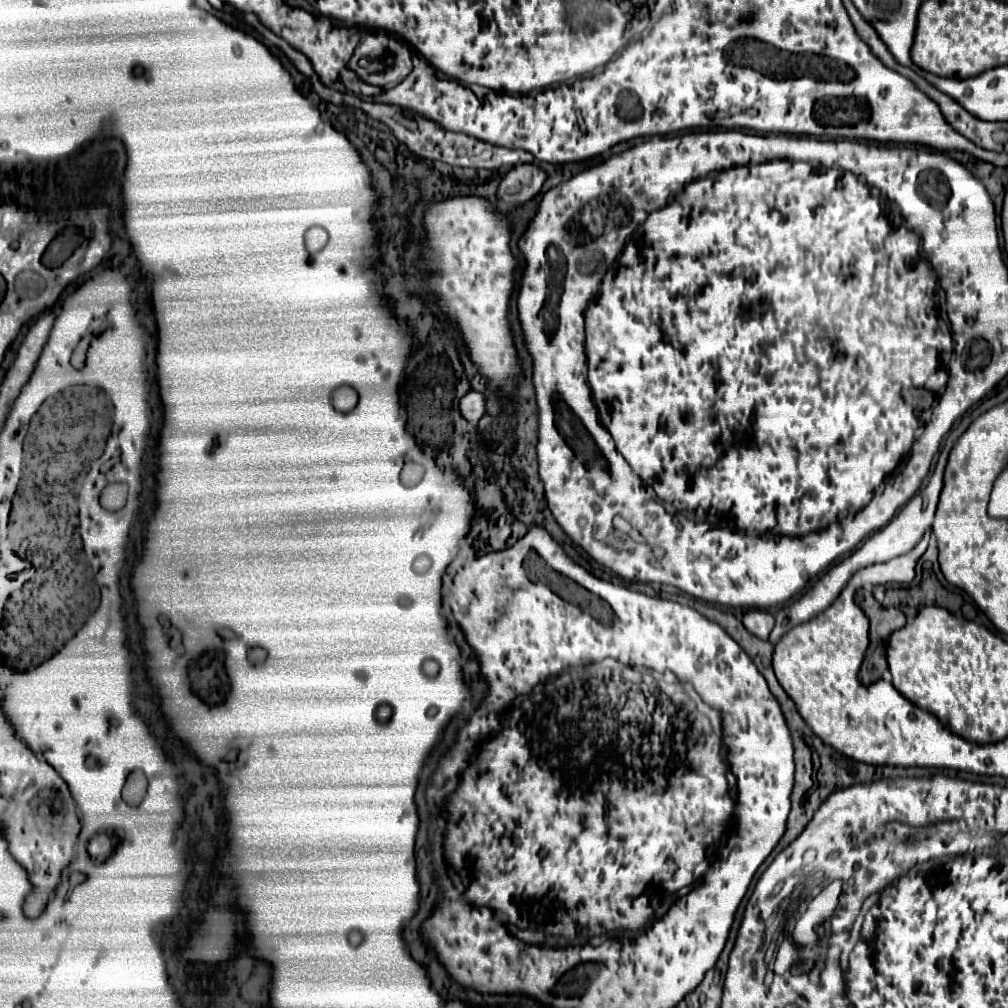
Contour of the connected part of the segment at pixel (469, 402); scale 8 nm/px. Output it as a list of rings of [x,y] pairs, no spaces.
[[[470,391],[466,393],[462,399],[460,399],[460,411],[462,411],[462,417],[470,423],[478,423],[478,419],[484,415],[484,395],[482,393],[476,393],[476,391]]]

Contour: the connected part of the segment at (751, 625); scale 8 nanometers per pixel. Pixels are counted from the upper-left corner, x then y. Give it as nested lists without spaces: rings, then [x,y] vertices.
[[[746,611],[742,617],[742,623],[752,635],[758,635],[760,639],[768,639],[774,627],[774,617],[766,611]]]

